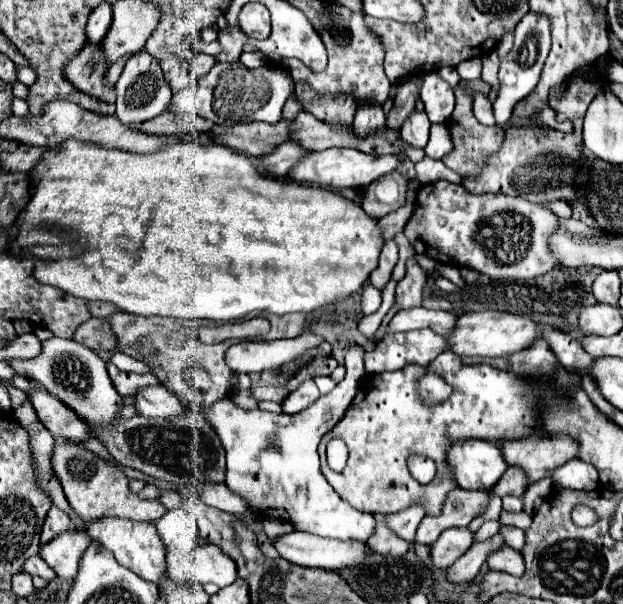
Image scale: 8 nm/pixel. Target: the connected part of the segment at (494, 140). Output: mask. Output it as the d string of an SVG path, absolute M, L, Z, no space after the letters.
M465 86L455 88L455 98L457 98L455 112L451 114L451 126L455 126L455 128L451 128L451 136L453 136L455 148L451 150L451 154L447 154L443 158L443 164L447 168L451 168L453 172L457 172L461 178L475 178L485 168L487 156L495 154L501 148L505 128L497 125L483 126L481 122L477 122L477 118L473 116L473 110L471 110L471 96L467 96Z

